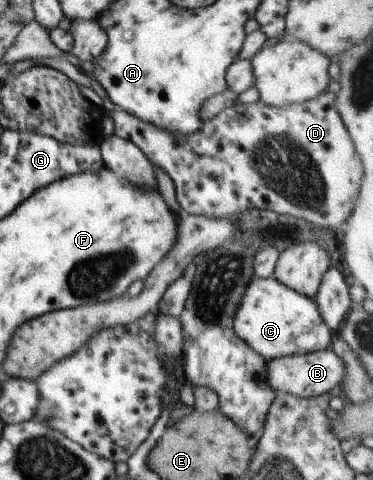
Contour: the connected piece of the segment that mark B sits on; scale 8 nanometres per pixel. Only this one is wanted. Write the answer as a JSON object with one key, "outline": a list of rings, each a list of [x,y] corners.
{"outline":[[[327,350],[274,358],[267,362],[268,385],[276,393],[289,393],[301,398],[337,393],[346,375],[343,359]]]}

